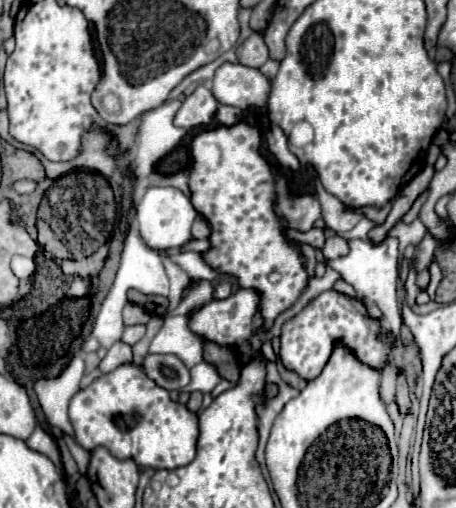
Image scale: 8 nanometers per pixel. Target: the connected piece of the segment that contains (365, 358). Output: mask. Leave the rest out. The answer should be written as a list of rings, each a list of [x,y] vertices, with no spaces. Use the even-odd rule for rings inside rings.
[[[326,290],[318,294],[294,318],[284,322],[280,340],[286,342],[286,354],[280,354],[282,364],[286,366],[286,370],[296,372],[306,382],[322,372],[334,350],[334,344],[342,344],[356,356],[358,362],[382,372],[384,366],[392,360],[394,342],[392,334],[386,334],[382,330],[380,320],[368,314],[362,298],[352,298],[336,290]]]

